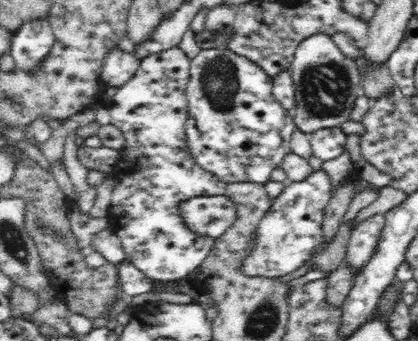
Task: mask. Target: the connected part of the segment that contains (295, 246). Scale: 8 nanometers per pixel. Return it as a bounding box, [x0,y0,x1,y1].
[241,170,331,278]

